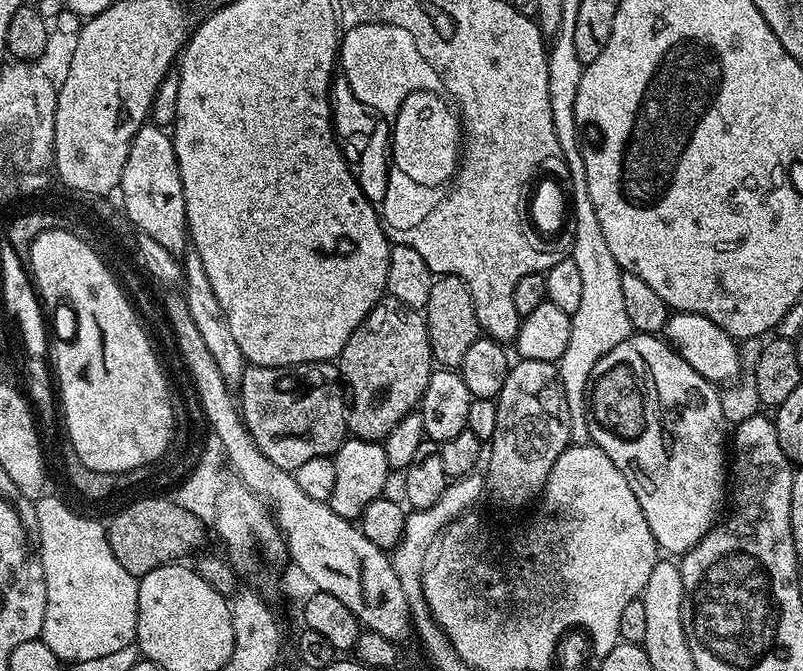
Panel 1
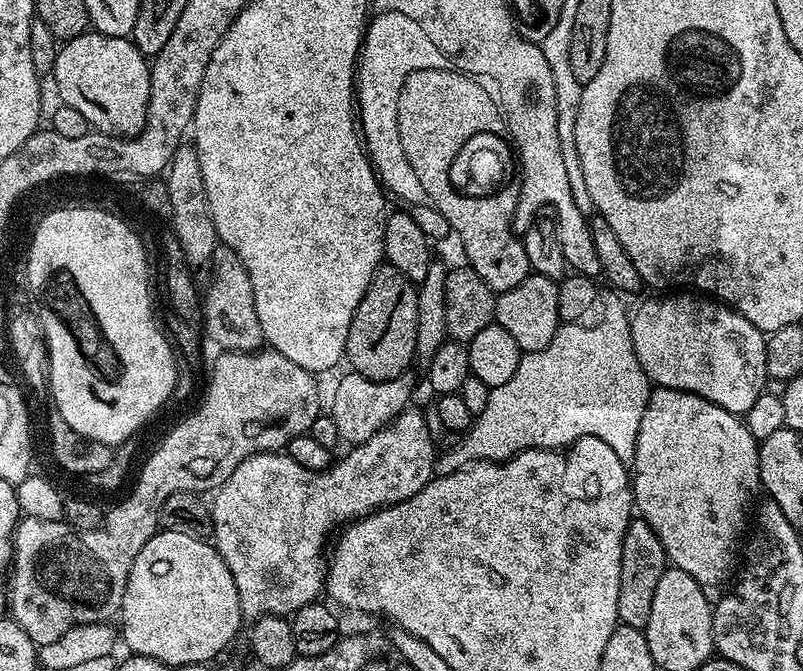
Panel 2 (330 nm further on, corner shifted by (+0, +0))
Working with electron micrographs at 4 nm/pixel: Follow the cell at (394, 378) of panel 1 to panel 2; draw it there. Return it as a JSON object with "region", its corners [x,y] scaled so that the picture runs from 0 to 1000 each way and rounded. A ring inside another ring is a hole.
{"region":[[[474,392],[458,423],[448,455],[436,480],[433,508],[428,517],[437,553],[462,566],[489,566],[509,553],[513,535],[521,531],[519,425],[508,417],[486,392]]]}

